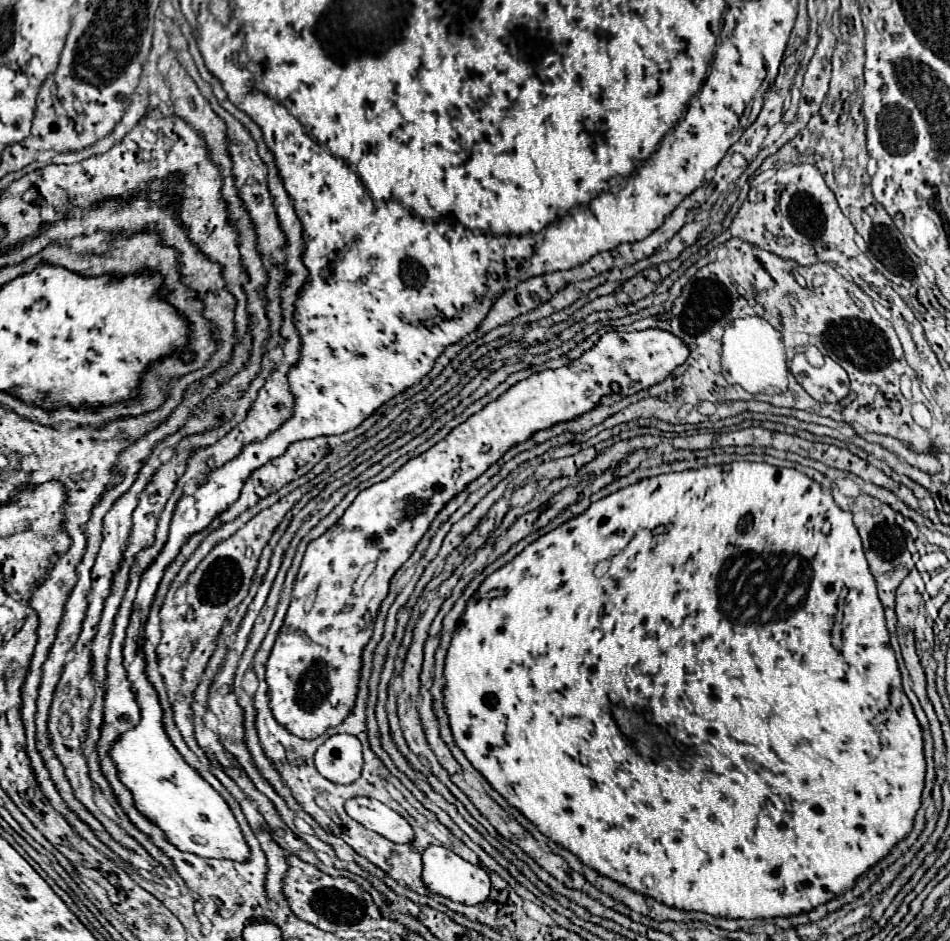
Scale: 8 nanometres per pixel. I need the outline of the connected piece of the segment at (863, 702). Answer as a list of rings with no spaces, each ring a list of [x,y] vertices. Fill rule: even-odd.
[[[731,462],[731,464],[719,464],[719,466],[703,466],[703,468],[693,468],[693,470],[683,470],[683,472],[669,472],[669,474],[651,476],[651,478],[639,480],[637,484],[619,488],[617,492],[593,502],[583,514],[569,518],[567,522],[563,522],[555,530],[547,532],[545,536],[539,536],[521,554],[517,554],[511,562],[507,562],[505,566],[501,566],[499,570],[489,574],[479,584],[475,594],[467,600],[467,606],[459,618],[459,626],[453,632],[453,638],[451,638],[451,644],[447,648],[447,656],[445,656],[443,676],[447,680],[443,686],[443,704],[445,704],[445,712],[449,716],[449,728],[451,728],[451,734],[455,738],[455,744],[463,750],[463,754],[473,764],[473,768],[477,772],[481,772],[483,778],[513,808],[517,808],[527,820],[531,820],[541,834],[547,836],[549,840],[557,842],[565,850],[573,852],[575,856],[579,856],[579,860],[585,866],[589,866],[591,870],[597,870],[599,874],[605,874],[607,878],[613,878],[615,882],[621,882],[623,886],[629,886],[629,890],[637,890],[639,894],[647,894],[647,896],[655,898],[657,902],[671,906],[671,908],[677,908],[677,910],[705,912],[705,914],[711,914],[717,918],[733,918],[733,920],[737,920],[737,918],[763,920],[763,918],[779,918],[779,916],[789,918],[789,916],[799,916],[803,912],[811,912],[817,906],[827,904],[829,900],[837,898],[839,894],[853,890],[859,876],[863,876],[871,866],[875,866],[879,860],[883,860],[901,840],[905,840],[909,836],[909,832],[913,830],[915,814],[921,808],[921,794],[925,788],[925,766],[927,766],[925,754],[923,754],[923,734],[921,734],[921,726],[919,726],[919,720],[915,716],[909,698],[901,686],[901,672],[897,668],[897,658],[895,658],[895,652],[889,644],[889,630],[885,626],[885,610],[881,606],[881,600],[877,598],[875,578],[869,570],[859,532],[853,524],[853,516],[849,512],[843,512],[833,502],[833,496],[823,490],[821,484],[817,484],[813,478],[809,478],[807,474],[793,470],[793,468],[777,468],[777,466],[771,466],[765,462]],[[839,610],[843,610],[843,616],[841,616],[841,638],[843,638],[841,654],[839,654],[839,650],[835,650],[831,646],[831,628],[833,628],[833,622],[835,622],[835,616],[839,614]],[[611,702],[615,702],[617,706],[628,710],[635,709],[645,712],[643,713],[645,719],[651,721],[653,726],[667,726],[669,734],[679,744],[678,749],[693,748],[695,756],[685,760],[685,762],[679,762],[676,746],[668,746],[669,750],[661,752],[665,756],[665,760],[651,762],[651,760],[643,758],[637,750],[633,750],[629,746],[625,736],[619,732],[619,728],[611,716],[611,708],[609,708]],[[647,874],[651,874],[655,878],[655,888],[647,888],[643,884],[643,876],[647,876]]]

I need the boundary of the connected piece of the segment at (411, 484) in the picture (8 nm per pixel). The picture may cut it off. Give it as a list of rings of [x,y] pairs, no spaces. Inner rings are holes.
[[[649,328],[641,332],[607,332],[595,342],[591,350],[583,352],[571,364],[557,370],[543,370],[517,382],[497,400],[489,402],[483,410],[471,414],[463,424],[453,428],[433,448],[403,464],[391,478],[361,490],[353,504],[337,520],[337,524],[307,544],[283,628],[265,662],[265,682],[269,686],[269,708],[273,718],[277,718],[277,722],[285,726],[293,736],[305,740],[313,740],[321,736],[329,726],[341,724],[355,704],[361,652],[373,634],[377,608],[389,592],[389,580],[411,556],[417,542],[433,522],[435,514],[517,442],[525,442],[537,430],[549,428],[557,422],[573,420],[593,410],[603,396],[629,396],[665,380],[679,364],[687,360],[687,356],[689,348],[685,346],[685,342],[681,342],[681,338],[669,334],[667,330]],[[369,562],[375,562],[375,570],[363,584],[361,594],[353,594],[353,584],[359,578],[363,566]],[[309,600],[313,600],[311,610],[305,610],[305,602]]]

